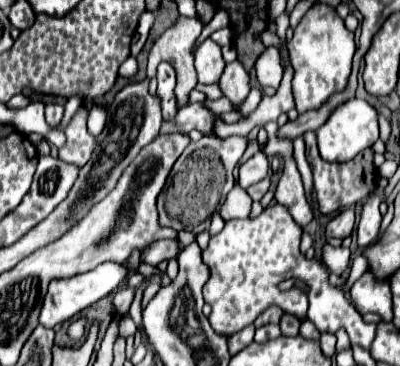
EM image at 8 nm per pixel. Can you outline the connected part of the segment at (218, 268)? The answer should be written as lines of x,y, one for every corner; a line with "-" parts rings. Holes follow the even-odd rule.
277,203
273,207
267,207
255,219
225,221
225,227
209,239
209,245
203,251
203,261
211,269
211,277
203,287
205,303
211,305
211,327
219,335
229,337
251,325
257,315
263,313
263,309
277,305
285,313
293,313
299,319
303,319
307,313
307,319
311,319
321,333
335,333
339,327
345,327
351,345
361,345
363,349
369,349
377,325
365,323
361,315
347,303
343,293
329,283
329,269
321,261
307,259
301,253
301,233
303,229
293,221
287,207
-
283,277
303,281
309,289
307,295
297,287
293,287
291,291
279,291
277,285
283,281

